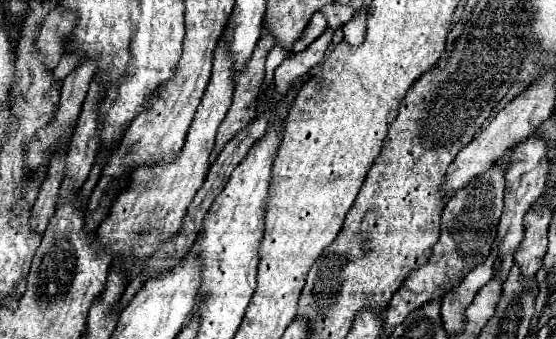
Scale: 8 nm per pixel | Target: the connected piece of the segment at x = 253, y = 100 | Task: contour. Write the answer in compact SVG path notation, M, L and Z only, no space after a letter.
M262 27L262 35L254 47L252 57L248 59L246 67L236 75L234 99L218 129L216 147L210 155L210 163L214 163L214 157L222 151L222 145L226 145L226 141L230 141L240 129L244 129L250 123L250 117L254 117L258 109L260 87L264 83L264 61L274 45L276 45L274 35L266 27Z

